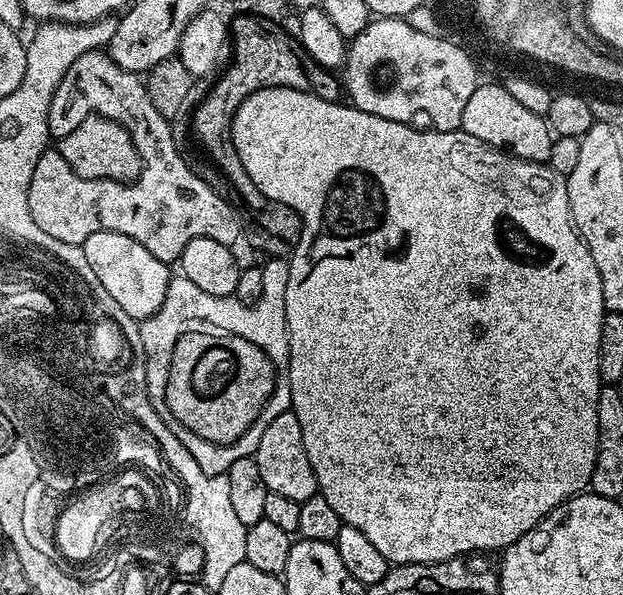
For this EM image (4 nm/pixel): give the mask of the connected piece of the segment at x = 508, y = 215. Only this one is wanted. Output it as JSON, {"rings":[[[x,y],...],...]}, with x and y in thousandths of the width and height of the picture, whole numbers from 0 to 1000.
{"rings":[[[419,148],[419,151],[416,151],[416,153],[414,153],[414,155],[409,155],[409,156],[404,156],[404,158],[403,158],[403,160],[401,160],[401,161],[400,161],[400,163],[396,163],[396,166],[395,166],[395,168],[393,168],[393,170],[390,170],[390,173],[388,173],[388,175],[387,175],[387,176],[384,176],[384,183],[382,183],[382,187],[380,187],[380,188],[379,188],[379,190],[377,190],[377,193],[376,193],[376,200],[374,200],[374,207],[372,207],[372,208],[374,208],[374,234],[376,234],[376,244],[377,244],[377,250],[380,250],[380,252],[382,252],[382,261],[384,261],[384,269],[385,269],[385,271],[387,271],[387,272],[388,272],[388,274],[390,274],[390,282],[392,282],[392,284],[393,284],[393,286],[395,286],[395,287],[396,287],[396,297],[398,297],[398,299],[401,299],[401,301],[403,301],[403,304],[406,304],[406,306],[408,306],[408,308],[409,308],[409,311],[413,311],[413,313],[414,313],[414,316],[416,316],[416,318],[417,318],[417,319],[419,319],[419,321],[421,321],[421,324],[422,324],[422,326],[425,326],[425,329],[427,329],[427,333],[429,333],[429,334],[430,334],[430,336],[432,336],[432,338],[437,338],[437,339],[438,339],[438,341],[440,341],[440,343],[451,343],[451,345],[454,345],[454,346],[465,346],[465,348],[467,348],[467,351],[474,351],[474,353],[477,353],[477,355],[478,355],[478,358],[480,358],[480,360],[482,360],[482,361],[483,361],[483,365],[485,365],[485,366],[486,366],[486,368],[488,368],[488,400],[486,400],[486,405],[485,405],[485,407],[482,407],[482,408],[478,408],[478,410],[477,410],[477,412],[475,412],[475,413],[472,413],[472,415],[470,415],[470,417],[469,417],[469,422],[467,422],[467,425],[470,425],[470,429],[469,429],[469,427],[465,427],[465,429],[464,429],[464,430],[462,430],[462,439],[464,439],[464,471],[462,471],[462,472],[461,472],[461,499],[459,499],[459,501],[457,501],[457,518],[459,518],[459,519],[461,519],[461,539],[459,539],[459,541],[457,541],[457,545],[459,545],[459,546],[461,546],[461,553],[462,553],[462,555],[464,555],[464,613],[462,613],[462,618],[461,618],[461,635],[462,635],[462,639],[464,639],[464,645],[465,645],[465,647],[467,647],[467,674],[469,674],[469,676],[470,676],[470,681],[469,681],[469,686],[467,686],[467,687],[469,687],[469,691],[470,691],[470,692],[472,692],[472,694],[474,694],[474,701],[480,701],[480,721],[486,721],[486,755],[493,755],[493,775],[499,775],[499,788],[501,788],[501,790],[502,790],[502,793],[504,793],[504,795],[506,795],[506,808],[507,808],[507,810],[509,810],[509,817],[510,817],[510,820],[512,820],[512,829],[514,829],[514,830],[515,830],[515,832],[517,832],[517,834],[518,834],[518,835],[520,835],[520,837],[522,837],[522,840],[525,840],[525,842],[526,842],[526,844],[528,844],[528,847],[530,847],[530,849],[531,849],[531,855],[538,855],[538,862],[544,862],[544,869],[546,869],[546,871],[547,871],[547,876],[549,876],[549,881],[552,881],[552,884],[555,884],[555,886],[562,886],[562,887],[563,887],[563,889],[576,889],[576,896],[583,896],[583,903],[589,903],[589,909],[596,909],[596,916],[602,916],[602,923],[608,923],[608,929],[615,929],[615,936],[621,936],[621,943],[623,943],[623,945],[624,945],[624,948],[626,948],[626,950],[642,950],[642,948],[647,948],[647,946],[703,946],[703,945],[705,945],[705,943],[717,943],[717,941],[719,941],[719,939],[729,939],[729,938],[730,938],[730,936],[737,936],[737,934],[738,934],[738,933],[758,933],[758,931],[761,931],[761,929],[793,929],[793,928],[791,928],[791,926],[798,926],[798,924],[799,924],[799,926],[798,926],[798,928],[803,928],[803,926],[804,926],[804,924],[806,924],[806,923],[809,923],[809,921],[812,921],[812,919],[817,919],[817,918],[819,918],[819,916],[820,916],[820,914],[823,914],[823,913],[825,913],[825,911],[827,911],[827,909],[833,909],[833,903],[839,903],[839,896],[846,896],[846,894],[848,894],[848,892],[849,892],[849,891],[851,891],[851,889],[854,889],[854,887],[856,887],[856,884],[859,884],[859,881],[862,881],[862,879],[864,879],[864,877],[865,877],[865,874],[867,874],[867,872],[868,872],[868,871],[870,871],[870,869],[873,869],[873,866],[876,866],[876,864],[878,864],[878,862],[884,862],[884,861],[886,861],[886,859],[888,859],[888,857],[891,857],[891,854],[892,854],[892,852],[896,852],[896,849],[897,849],[897,847],[900,847],[900,845],[909,845],[909,844],[910,844],[910,842],[912,842],[912,840],[913,840],[913,839],[915,839],[915,835],[918,835],[918,832],[929,832],[929,830],[934,830],[934,827],[937,827],[937,825],[939,825],[939,824],[941,824],[941,820],[944,820],[944,817],[945,817],[945,810],[947,810],[947,808],[949,808],[949,795],[950,795],[950,793],[952,793],[952,790],[953,790],[953,788],[955,788],[955,775],[957,775],[957,773],[958,773],[958,743],[960,743],[960,741],[961,741],[961,708],[960,708],[960,706],[958,706],[958,676],[960,676],[960,674],[961,674],[961,661],[963,661],[963,659],[965,659],[965,652],[966,652],[966,649],[968,649],[968,645],[966,645],[966,642],[965,642],[965,629],[963,629],[963,627],[961,627],[961,553],[968,553],[968,533],[970,533],[970,531],[971,531],[971,528],[974,528],[974,524],[973,524],[973,521],[971,521],[971,508],[970,508],[970,506],[968,506],[968,472],[961,472],[961,452],[955,452],[955,439],[953,439],[953,437],[952,437],[952,434],[950,434],[950,432],[949,432],[949,425],[947,425],[947,424],[945,424],[945,412],[944,412],[944,408],[941,408],[941,407],[939,407],[939,403],[937,403],[937,402],[934,402],[934,400],[933,400],[933,397],[931,397],[931,393],[929,393],[929,390],[928,390],[928,387],[926,387],[926,383],[925,383],[925,382],[921,382],[921,380],[920,380],[920,353],[917,353],[917,350],[913,350],[913,326],[912,326],[912,324],[910,324],[910,311],[909,311],[909,309],[907,309],[907,304],[909,304],[909,296],[904,296],[904,294],[900,294],[900,292],[897,292],[897,289],[896,289],[896,287],[892,287],[892,286],[891,286],[891,282],[888,282],[888,281],[883,281],[883,279],[880,279],[880,277],[876,277],[876,276],[872,276],[872,274],[854,274],[854,271],[851,271],[851,267],[830,267],[830,266],[828,266],[828,264],[825,264],[825,261],[814,261],[814,259],[811,259],[811,255],[809,255],[809,254],[796,254],[796,250],[795,250],[795,249],[793,249],[793,247],[790,247],[790,245],[788,245],[788,244],[782,244],[782,242],[780,242],[780,240],[777,240],[777,239],[775,239],[775,237],[769,237],[769,230],[756,230],[756,224],[750,224],[750,222],[748,222],[748,220],[742,220],[742,218],[738,218],[738,217],[735,217],[735,218],[730,218],[730,220],[697,220],[697,218],[693,218],[693,217],[671,217],[671,215],[668,215],[668,213],[660,213],[660,212],[657,212],[657,208],[655,208],[655,207],[642,207],[642,205],[640,205],[640,203],[621,203],[621,197],[602,197],[602,195],[600,195],[600,193],[597,193],[597,192],[596,192],[596,190],[583,190],[583,188],[581,188],[581,187],[578,187],[578,185],[576,185],[576,183],[575,183],[575,180],[570,180],[570,178],[565,178],[565,176],[555,176],[555,180],[552,180],[552,176],[554,176],[554,173],[552,173],[552,171],[547,171],[547,170],[546,170],[546,171],[541,171],[541,173],[533,173],[533,171],[531,171],[531,170],[525,170],[525,168],[520,168],[520,166],[518,166],[518,163],[512,163],[512,161],[509,161],[509,160],[504,160],[504,158],[502,158],[502,155],[501,155],[501,153],[499,153],[499,151],[496,151],[496,150],[494,150],[494,151],[491,151],[491,153],[482,153],[482,151],[480,151],[480,150],[474,150],[474,148]]]}

